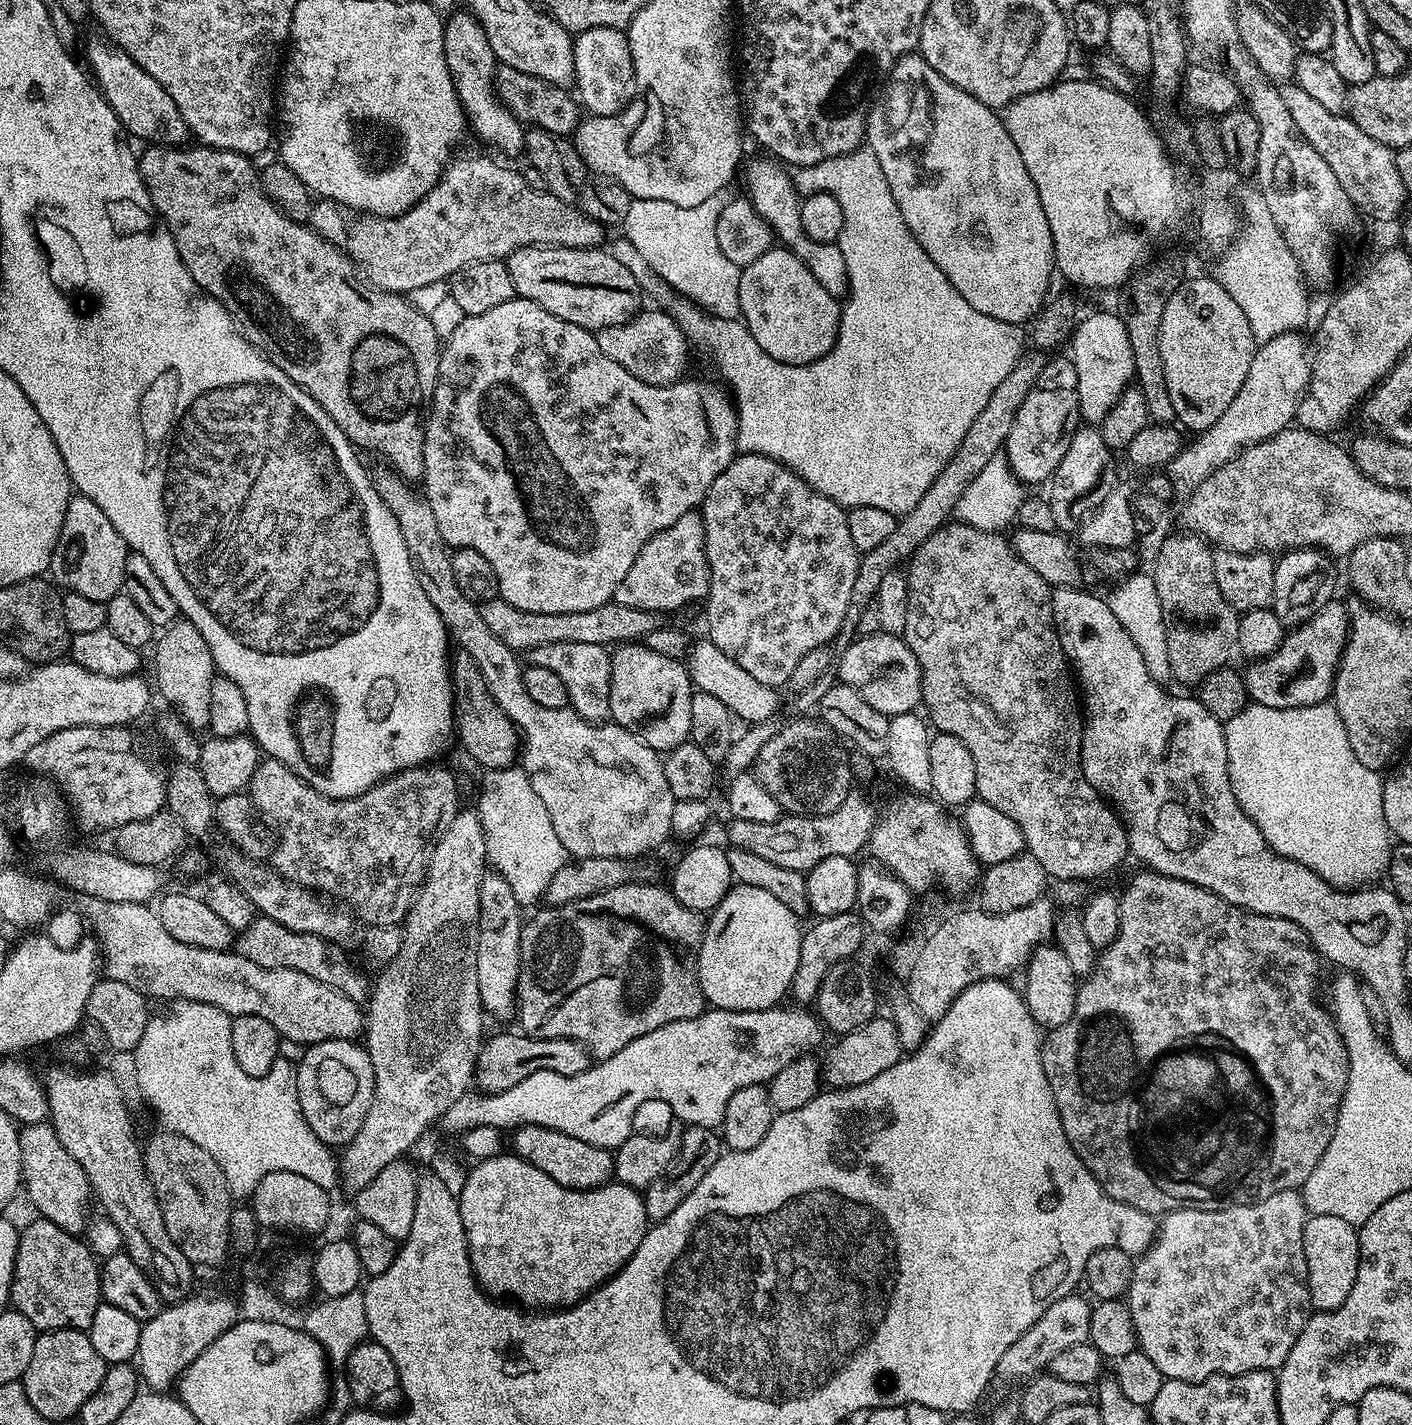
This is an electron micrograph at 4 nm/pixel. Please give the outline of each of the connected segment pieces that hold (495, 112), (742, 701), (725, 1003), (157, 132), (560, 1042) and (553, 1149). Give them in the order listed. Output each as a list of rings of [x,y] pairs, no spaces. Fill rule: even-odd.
[[[457,10],[444,20],[444,57],[470,132],[472,128],[478,139],[493,144],[500,152],[523,153],[525,125],[514,114],[510,114],[510,110],[506,110],[496,96],[498,61],[494,50],[490,50],[486,30],[482,30],[471,12]]]
[[[701,638],[697,644],[695,641],[689,647],[686,653],[686,667],[695,691],[712,694],[729,709],[733,717],[741,716],[749,725],[762,722],[779,713],[780,700],[776,697],[777,689],[766,686],[758,682],[758,678],[746,674],[746,670],[742,670],[742,666],[738,666],[734,658],[726,658],[726,654],[722,654],[722,650],[718,650],[718,646],[714,646],[710,639]]]
[[[736,884],[718,902],[718,906],[707,917],[704,926],[704,937],[700,951],[696,953],[696,980],[705,1001],[712,1008],[721,1008],[731,1012],[753,1012],[777,1007],[783,996],[789,995],[792,979],[798,970],[798,950],[802,924],[799,924],[797,913],[791,912],[770,890],[758,886]]]
[[[100,34],[90,37],[86,42],[86,60],[92,70],[91,77],[98,89],[104,96],[104,100],[115,112],[115,116],[119,118],[121,127],[128,131],[136,138],[144,140],[143,143],[155,144],[158,146],[184,146],[189,143],[190,133],[186,122],[182,118],[182,114],[178,110],[178,106],[174,106],[174,98],[170,98],[170,94],[166,94],[166,90],[158,82],[151,78],[146,70],[142,70],[132,56],[126,55],[124,51],[117,48]]]
[[[500,1032],[492,1037],[489,1035],[481,1043],[474,1077],[475,1087],[481,1093],[510,1090],[510,1086],[518,1086],[522,1078],[530,1078],[530,1074],[538,1074],[538,1070],[550,1070],[554,1074],[573,1076],[582,1074],[594,1063],[594,1057],[587,1046],[579,1044],[577,1040],[566,1038],[535,1040],[532,1036],[513,1032]]]
[[[521,1124],[511,1136],[511,1151],[520,1159],[530,1162],[530,1166],[542,1170],[542,1174],[550,1174],[558,1186],[581,1190],[601,1188],[613,1179],[614,1156],[609,1149],[590,1146],[590,1142],[582,1142],[582,1138],[570,1138],[570,1134],[562,1134],[537,1124]]]

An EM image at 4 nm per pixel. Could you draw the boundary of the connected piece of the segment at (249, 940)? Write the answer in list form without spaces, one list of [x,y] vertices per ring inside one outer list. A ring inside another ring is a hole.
[[[257,915],[256,920],[250,922],[250,926],[243,928],[235,937],[234,951],[242,958],[250,958],[254,966],[266,966],[274,970],[302,970],[302,974],[318,978],[318,982],[346,994],[346,998],[358,1005],[363,1005],[370,995],[370,980],[358,969],[351,968],[328,941],[314,934],[286,930],[286,926],[278,926],[278,922],[262,915]]]

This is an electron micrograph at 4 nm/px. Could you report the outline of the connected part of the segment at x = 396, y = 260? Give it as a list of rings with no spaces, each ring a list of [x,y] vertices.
[[[457,155],[445,168],[444,173],[440,175],[440,181],[413,208],[400,216],[349,214],[333,200],[321,199],[313,203],[306,223],[323,240],[329,240],[333,246],[346,253],[371,287],[397,294],[411,294],[418,290],[418,286],[448,280],[458,270],[471,264],[491,260],[507,261],[508,256],[514,254],[514,250],[598,248],[605,243],[605,225],[581,212],[579,207],[554,198],[547,190],[530,190],[519,171],[503,168],[484,156],[459,156]]]

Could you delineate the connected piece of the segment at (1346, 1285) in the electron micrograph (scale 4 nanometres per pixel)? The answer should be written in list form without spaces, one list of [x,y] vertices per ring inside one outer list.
[[[1330,1214],[1309,1215],[1304,1222],[1302,1246],[1306,1254],[1309,1305],[1318,1312],[1329,1312],[1342,1306],[1358,1274],[1360,1234],[1357,1225]]]

